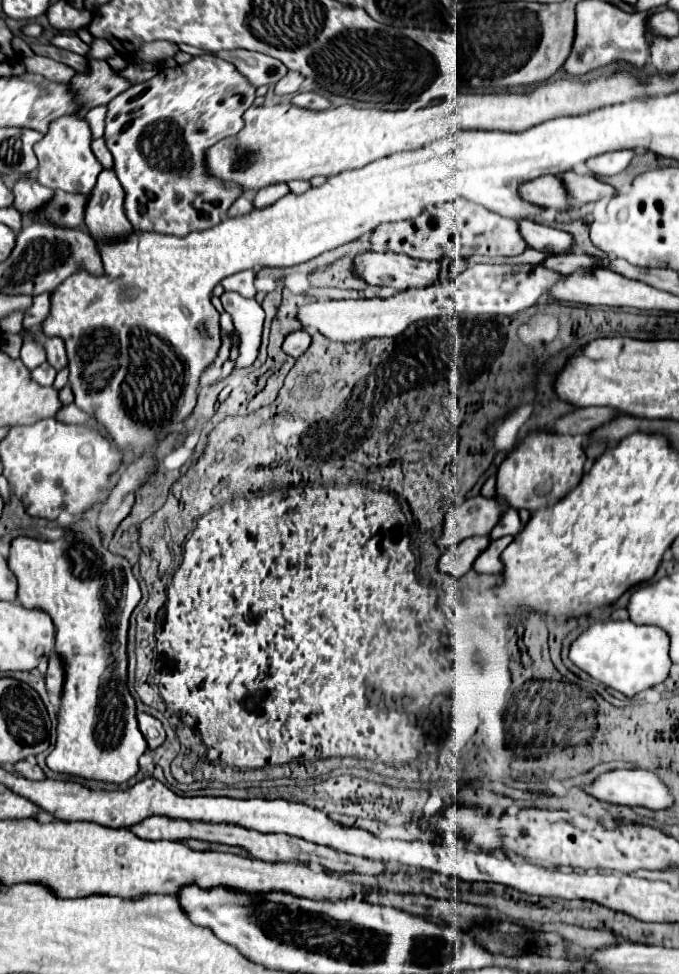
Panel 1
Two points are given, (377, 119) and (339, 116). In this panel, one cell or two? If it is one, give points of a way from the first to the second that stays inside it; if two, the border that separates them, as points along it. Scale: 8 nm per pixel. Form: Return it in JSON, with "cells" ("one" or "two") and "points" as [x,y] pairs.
{"cells":"one","points":[[358,120]]}

